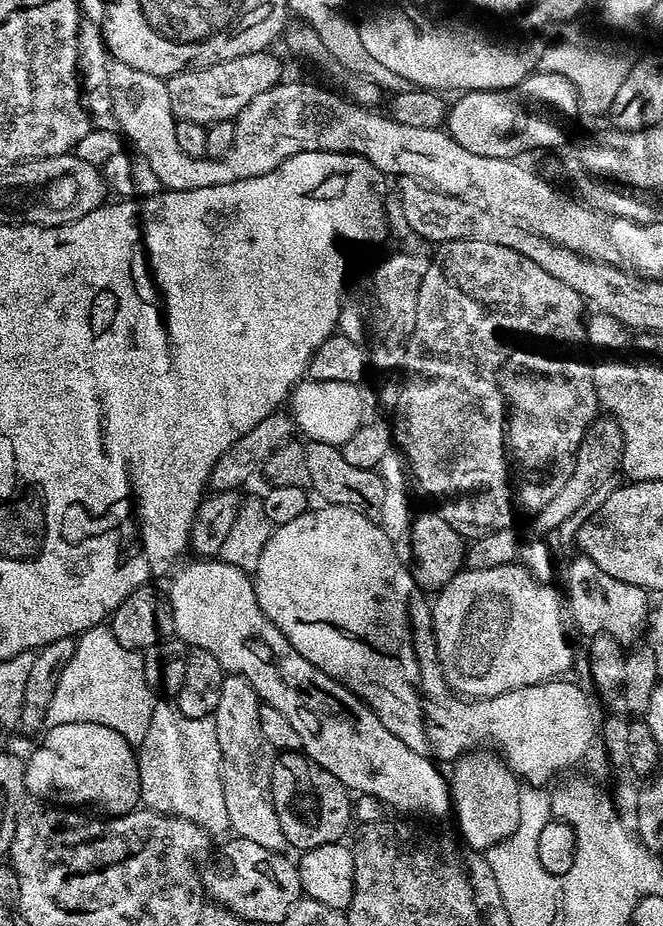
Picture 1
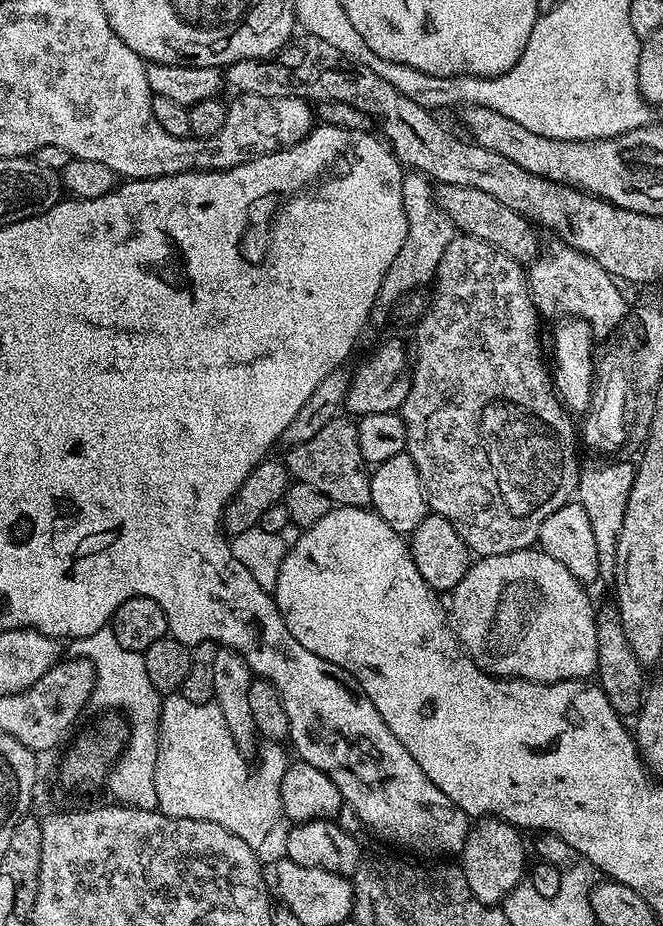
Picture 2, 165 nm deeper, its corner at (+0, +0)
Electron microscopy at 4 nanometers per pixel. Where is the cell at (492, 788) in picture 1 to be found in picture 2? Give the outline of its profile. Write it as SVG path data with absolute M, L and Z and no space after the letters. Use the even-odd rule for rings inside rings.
M495 818L477 819L469 827L462 853L462 867L466 882L478 902L489 906L499 905L525 879L524 840L520 836L523 836L521 829Z

